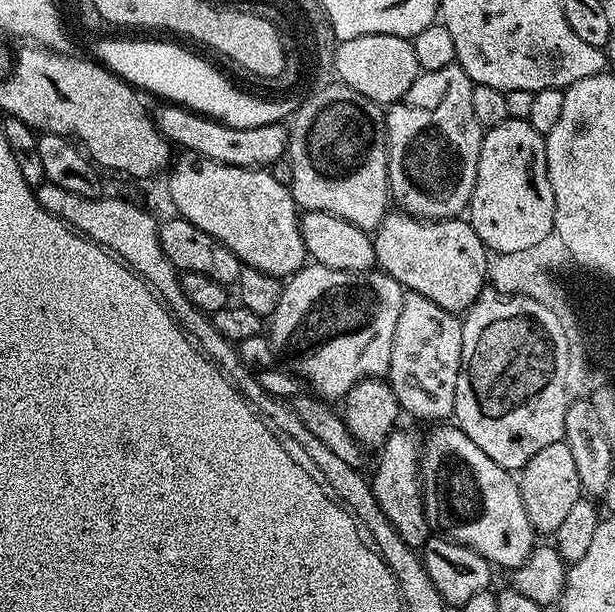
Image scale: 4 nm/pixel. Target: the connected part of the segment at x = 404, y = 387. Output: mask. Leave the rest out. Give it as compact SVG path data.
M406 292L400 318L396 321L396 338L392 338L392 362L388 383L395 392L401 411L420 420L442 422L454 415L456 378L460 374L462 320L457 315L424 298L424 294Z

